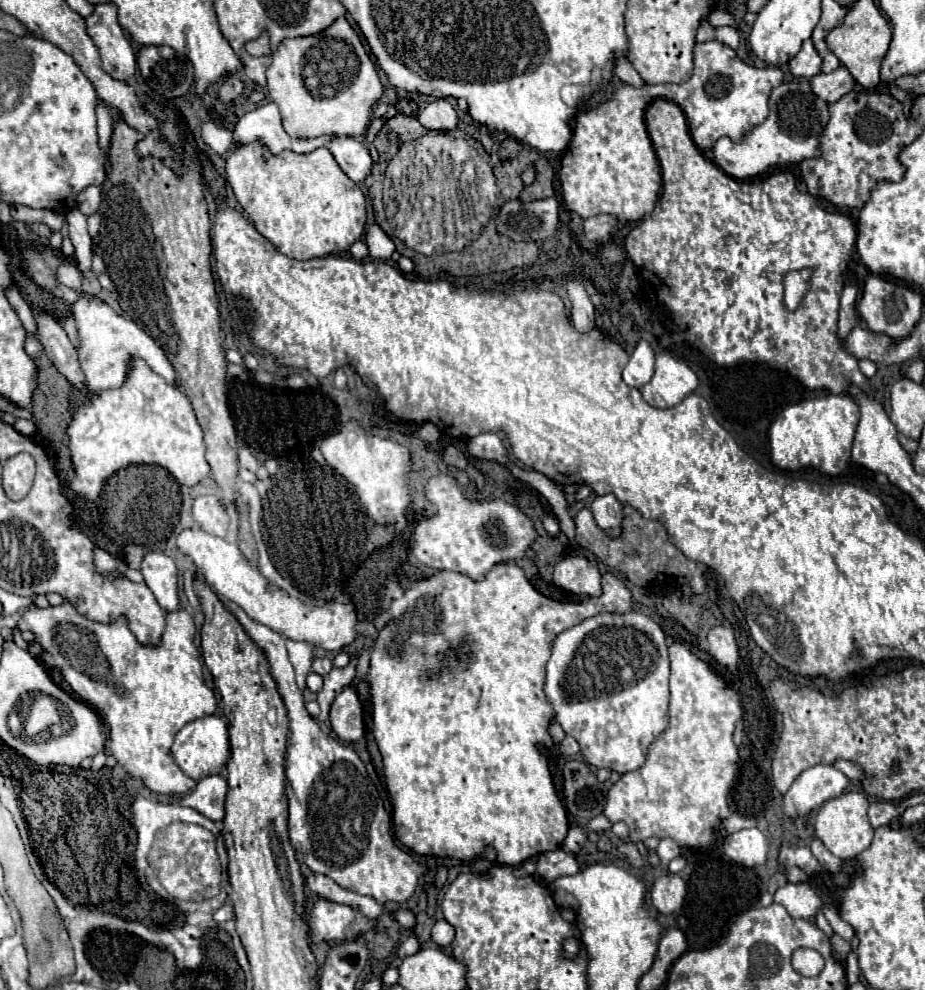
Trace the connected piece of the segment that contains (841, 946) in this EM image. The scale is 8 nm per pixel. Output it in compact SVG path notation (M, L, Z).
M833 934L833 936L831 936L831 946L833 946L833 958L835 958L837 962L845 964L845 958L847 958L847 954L849 954L849 950L851 950L851 944L845 942L841 936Z

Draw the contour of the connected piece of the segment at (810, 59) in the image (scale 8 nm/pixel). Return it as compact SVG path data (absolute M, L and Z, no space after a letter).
M805 40L799 54L789 62L789 70L797 78L811 78L821 72L821 56L811 40Z

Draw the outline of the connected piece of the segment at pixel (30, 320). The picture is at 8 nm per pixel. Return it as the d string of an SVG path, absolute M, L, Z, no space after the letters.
M9 286L9 288L5 290L5 296L7 296L11 308L17 312L19 320L23 322L25 330L27 330L27 332L35 332L37 326L35 326L35 318L33 318L33 312L31 312L31 306L23 300L23 296L19 294L19 290L13 288L13 286Z

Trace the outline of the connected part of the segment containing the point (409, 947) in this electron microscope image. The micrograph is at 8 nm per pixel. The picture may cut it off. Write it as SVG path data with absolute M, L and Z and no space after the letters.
M411 936L411 938L403 940L403 942L401 942L401 946L397 948L397 958L399 958L399 960L403 960L405 956L415 954L417 950L419 950L419 940L417 940L415 936Z

